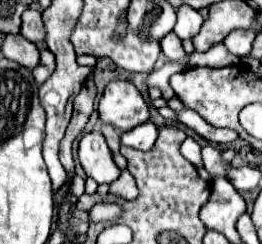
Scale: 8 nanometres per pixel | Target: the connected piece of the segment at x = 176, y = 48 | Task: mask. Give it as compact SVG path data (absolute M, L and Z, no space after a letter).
M170 32L168 36L164 36L160 40L160 46L162 46L162 52L164 52L164 56L168 60L182 60L182 58L186 58L182 42L180 42L180 38L176 38L174 32Z

